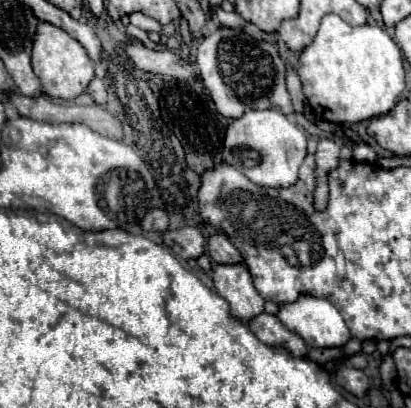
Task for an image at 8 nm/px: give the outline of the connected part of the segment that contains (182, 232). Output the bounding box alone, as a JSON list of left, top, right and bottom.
[162,227,204,259]

